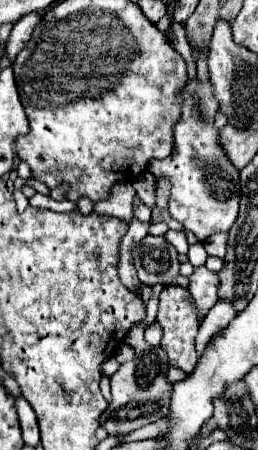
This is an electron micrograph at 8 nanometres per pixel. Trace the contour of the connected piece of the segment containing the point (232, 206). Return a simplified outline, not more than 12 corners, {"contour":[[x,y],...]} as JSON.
{"contour":[[186,83],[168,213],[204,243],[228,233],[240,175],[218,147],[210,83]]}

